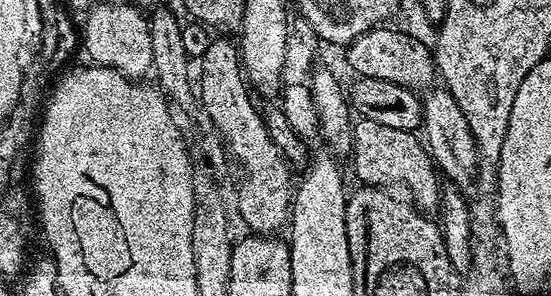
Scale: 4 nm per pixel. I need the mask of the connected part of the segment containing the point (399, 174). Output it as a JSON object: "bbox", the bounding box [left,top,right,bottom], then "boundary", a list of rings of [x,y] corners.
{"bbox":[349,117,441,212],"boundary":[[[360,117],[354,123],[354,146],[349,155],[349,162],[362,185],[380,188],[388,184],[392,187],[404,186],[411,193],[410,201],[418,209],[424,212],[438,211],[441,175],[418,133],[388,128],[387,125]]]}

